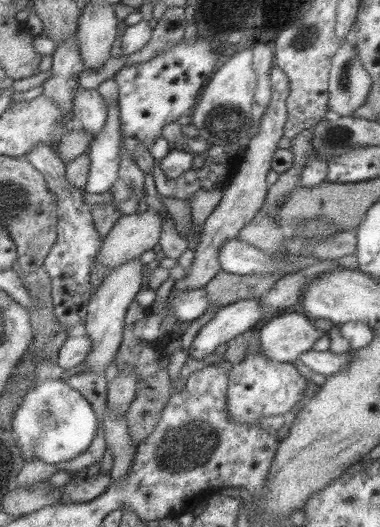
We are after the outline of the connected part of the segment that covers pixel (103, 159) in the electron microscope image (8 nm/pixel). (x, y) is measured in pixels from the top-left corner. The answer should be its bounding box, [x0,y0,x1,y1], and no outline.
[82,106,120,193]

